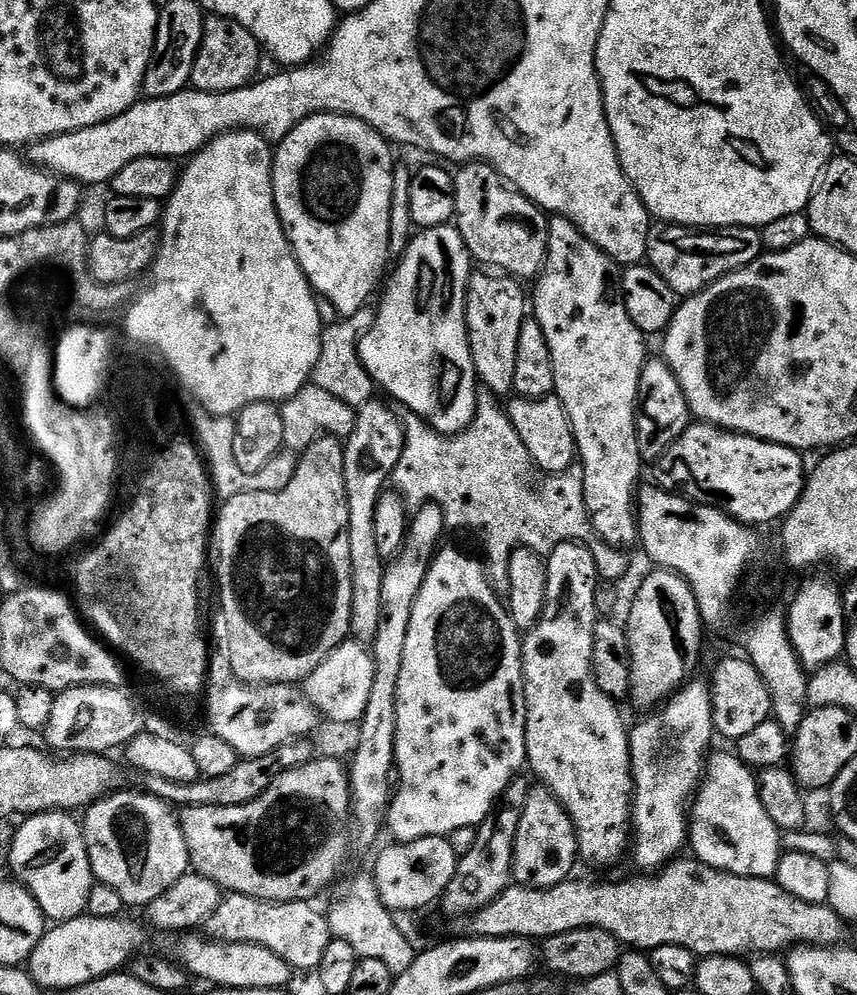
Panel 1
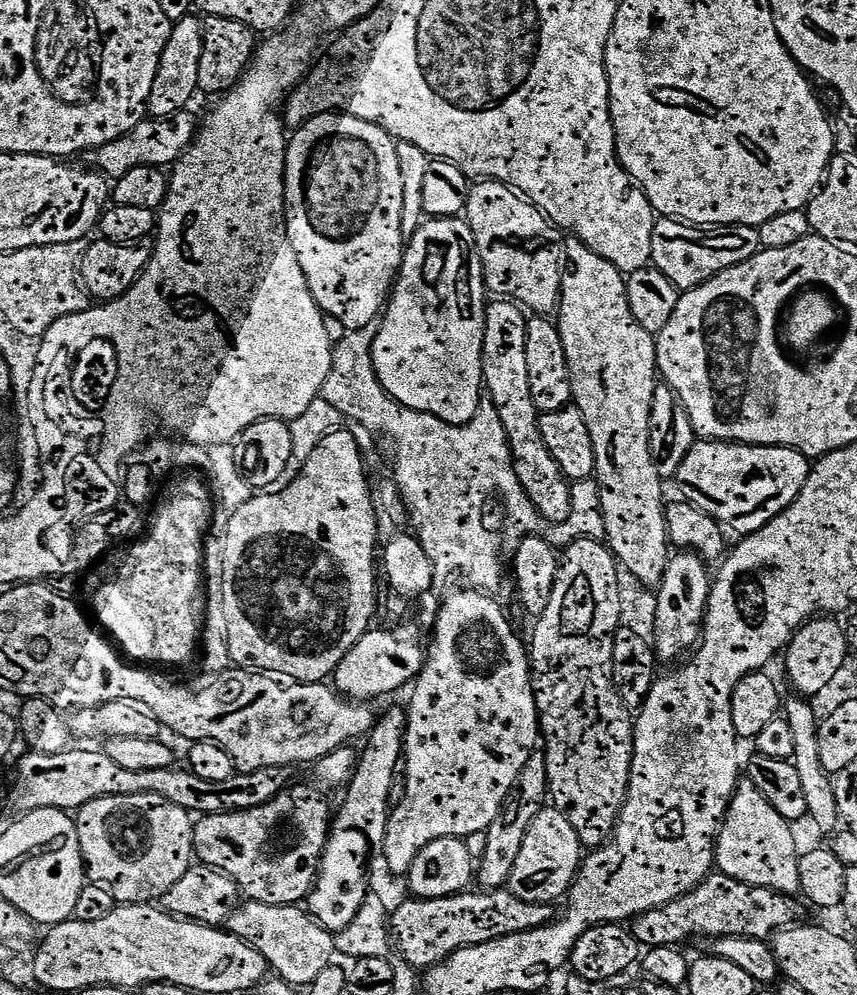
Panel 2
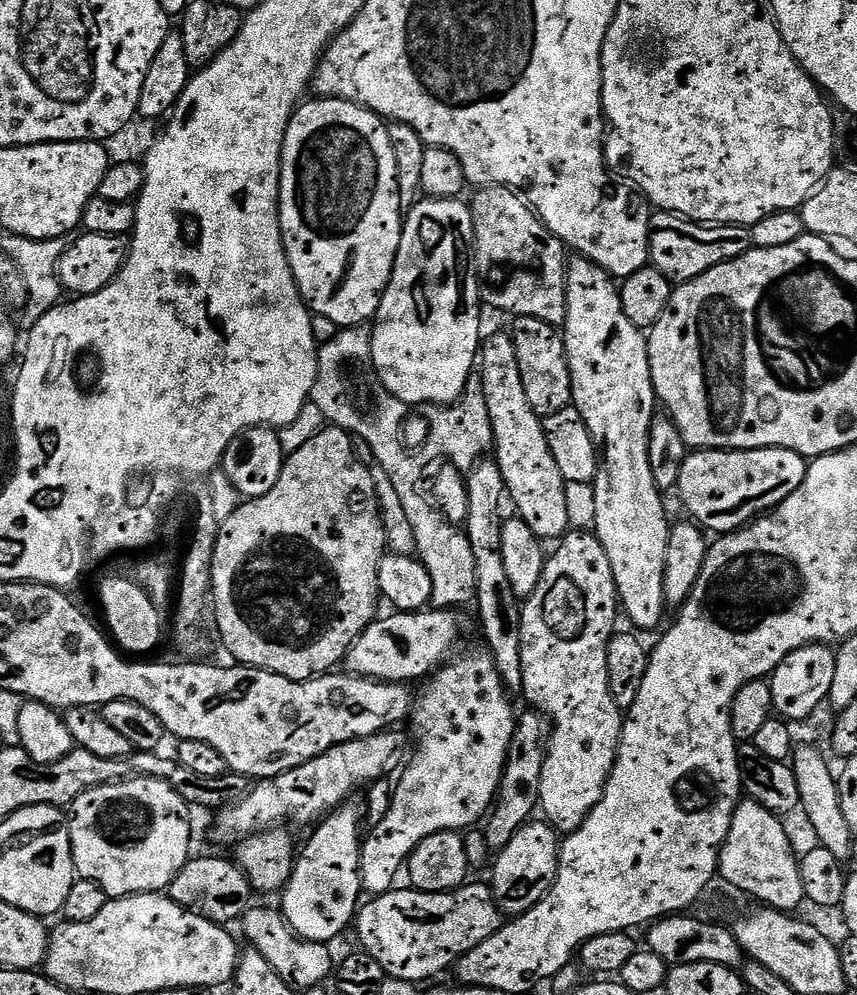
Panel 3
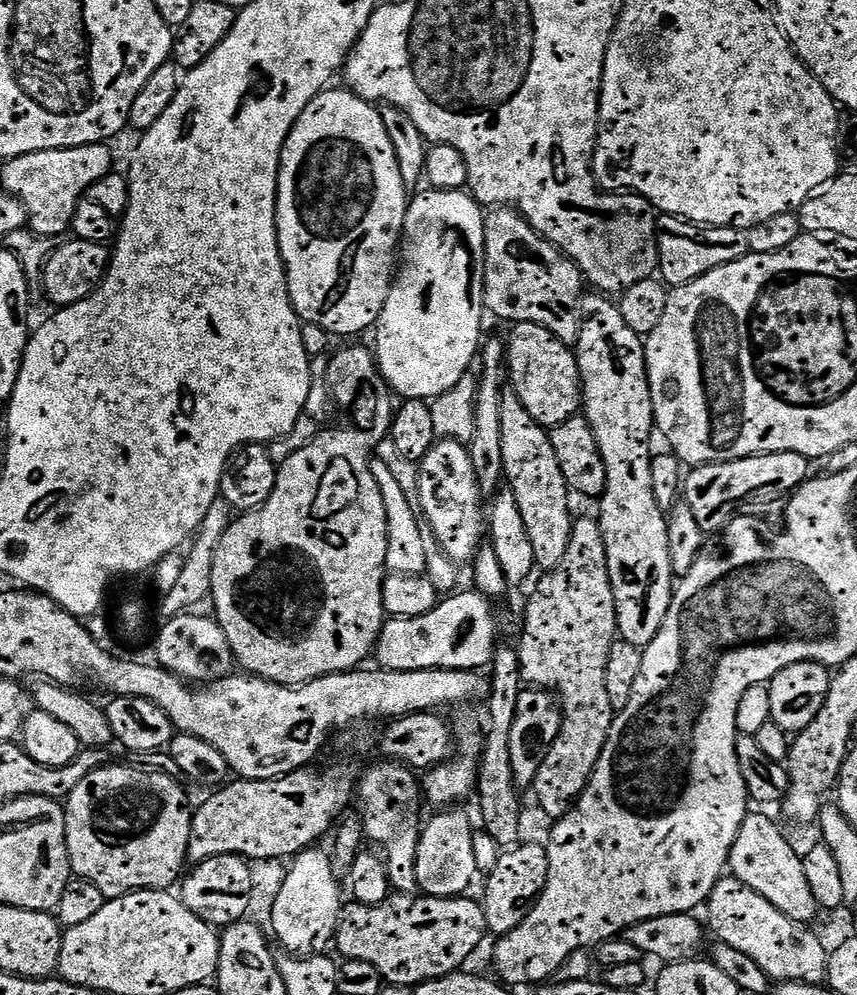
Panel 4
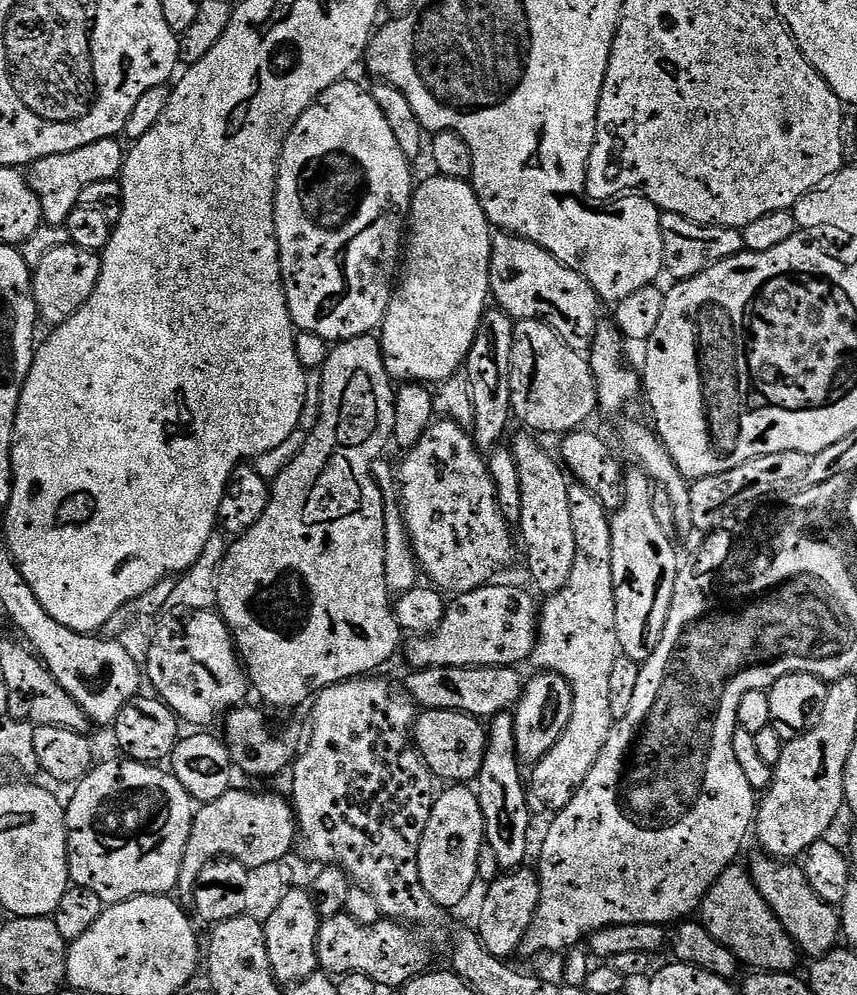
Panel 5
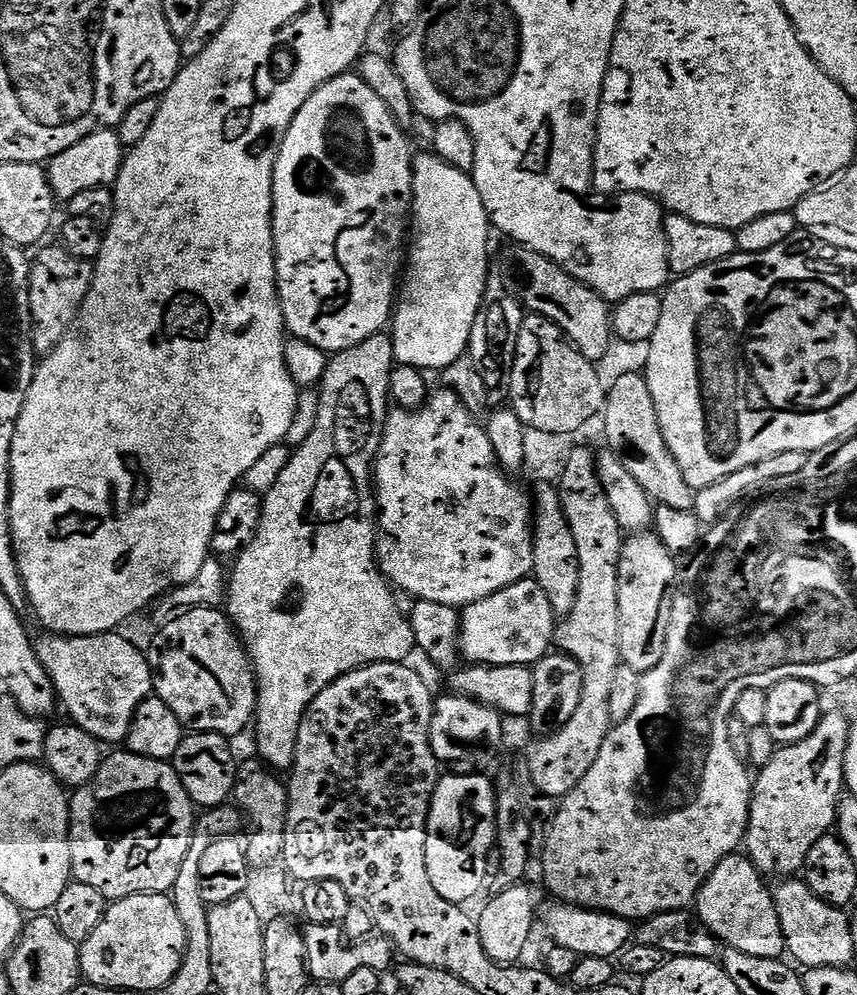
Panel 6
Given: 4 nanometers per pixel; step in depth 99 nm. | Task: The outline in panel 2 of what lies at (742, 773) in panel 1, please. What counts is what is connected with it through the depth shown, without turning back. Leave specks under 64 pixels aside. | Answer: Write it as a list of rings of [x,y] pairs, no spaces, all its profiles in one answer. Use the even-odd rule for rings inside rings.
[[[744,778],[737,783],[732,799],[728,801],[725,813],[716,834],[714,845],[714,864],[723,875],[734,878],[755,888],[768,888],[771,892],[783,892],[795,897],[800,892],[798,878],[798,851],[796,840],[792,837],[793,825],[762,798],[752,781]]]

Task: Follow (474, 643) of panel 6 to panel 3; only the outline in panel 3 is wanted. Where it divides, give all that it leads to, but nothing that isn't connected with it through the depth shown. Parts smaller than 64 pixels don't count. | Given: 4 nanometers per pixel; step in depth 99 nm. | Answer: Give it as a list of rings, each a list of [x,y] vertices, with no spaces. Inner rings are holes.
[[[397,611],[393,615],[385,620],[373,620],[365,632],[352,643],[352,649],[342,661],[343,667],[348,667],[345,669],[351,675],[404,684],[408,680],[418,679],[419,676],[427,677],[453,655],[452,647],[460,636],[460,620],[455,611]]]

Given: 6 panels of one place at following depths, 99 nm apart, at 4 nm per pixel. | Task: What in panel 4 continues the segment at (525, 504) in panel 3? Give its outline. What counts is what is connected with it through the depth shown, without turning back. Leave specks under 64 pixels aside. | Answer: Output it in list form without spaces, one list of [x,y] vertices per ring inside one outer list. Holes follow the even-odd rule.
[[[515,394],[505,395],[502,402],[502,462],[507,487],[512,489],[514,498],[518,498],[526,534],[530,534],[530,543],[534,545],[537,569],[556,568],[566,554],[566,546],[570,546],[574,523],[574,516],[568,513],[570,489],[558,467],[549,429],[526,414],[526,406],[522,406]]]

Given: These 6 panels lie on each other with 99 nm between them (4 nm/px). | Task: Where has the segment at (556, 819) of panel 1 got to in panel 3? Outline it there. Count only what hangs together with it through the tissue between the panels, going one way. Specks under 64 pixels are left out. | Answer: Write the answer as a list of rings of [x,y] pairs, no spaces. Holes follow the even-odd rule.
[[[536,823],[522,825],[514,834],[514,838],[510,838],[508,845],[499,849],[490,868],[492,898],[500,907],[501,913],[508,915],[509,912],[509,917],[512,918],[520,916],[523,912],[529,912],[550,891],[558,874],[561,837],[551,824]]]

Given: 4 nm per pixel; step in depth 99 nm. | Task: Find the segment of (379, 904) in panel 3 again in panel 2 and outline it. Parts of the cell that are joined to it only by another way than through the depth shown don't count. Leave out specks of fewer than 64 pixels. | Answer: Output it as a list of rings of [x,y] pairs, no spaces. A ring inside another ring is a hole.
[[[465,890],[455,896],[443,896],[433,900],[408,898],[405,904],[397,906],[390,916],[390,936],[394,941],[394,948],[398,951],[399,959],[404,960],[417,970],[427,970],[432,965],[445,960],[463,948],[468,949],[475,944],[490,942],[498,938],[506,938],[510,934],[522,934],[526,930],[541,928],[543,924],[553,919],[553,909],[546,904],[531,904],[514,898],[514,894],[507,890]]]

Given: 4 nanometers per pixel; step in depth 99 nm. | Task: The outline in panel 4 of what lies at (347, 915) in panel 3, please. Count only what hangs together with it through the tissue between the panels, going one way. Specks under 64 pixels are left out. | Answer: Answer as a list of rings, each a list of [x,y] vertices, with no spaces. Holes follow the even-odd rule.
[[[313,846],[303,852],[300,853],[299,856],[295,857],[287,865],[288,868],[288,873],[285,874],[284,876],[284,881],[281,882],[280,884],[280,889],[277,890],[276,892],[276,897],[273,898],[272,900],[272,932],[271,935],[274,937],[276,935],[276,940],[278,943],[280,943],[279,947],[283,949],[285,952],[291,952],[292,955],[294,956],[314,956],[320,953],[323,953],[325,951],[324,948],[333,943],[336,938],[336,927],[338,926],[338,922],[340,921],[340,909],[342,907],[342,899],[340,900],[340,888],[342,892],[342,884],[341,881],[338,879],[338,875],[336,874],[335,870],[332,868],[332,857],[329,855],[327,851],[324,852],[319,852],[319,847]]]

